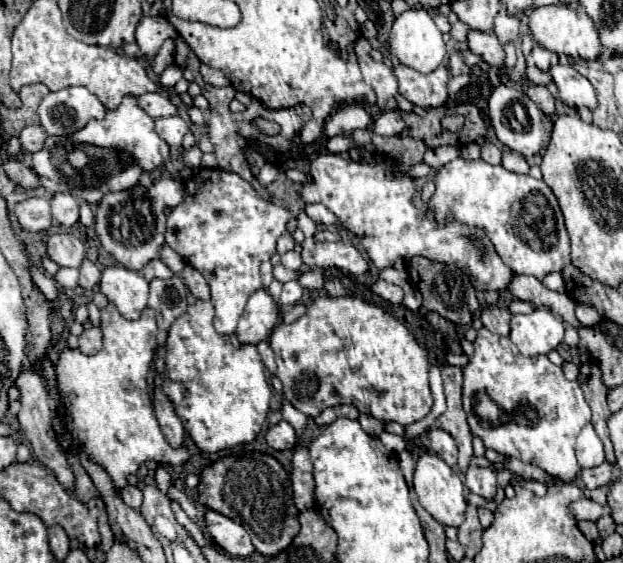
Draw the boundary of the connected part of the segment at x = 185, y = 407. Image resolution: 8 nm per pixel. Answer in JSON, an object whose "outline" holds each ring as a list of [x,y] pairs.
{"outline":[[[197,300],[193,306],[185,310],[185,314],[181,314],[173,322],[167,338],[167,358],[165,358],[167,370],[163,384],[163,392],[175,404],[175,412],[181,418],[193,442],[197,444],[197,448],[211,454],[255,440],[267,418],[271,398],[271,390],[265,378],[265,366],[259,358],[257,348],[251,344],[233,346],[227,338],[219,336],[213,328],[213,314],[215,310],[211,302]]]}

